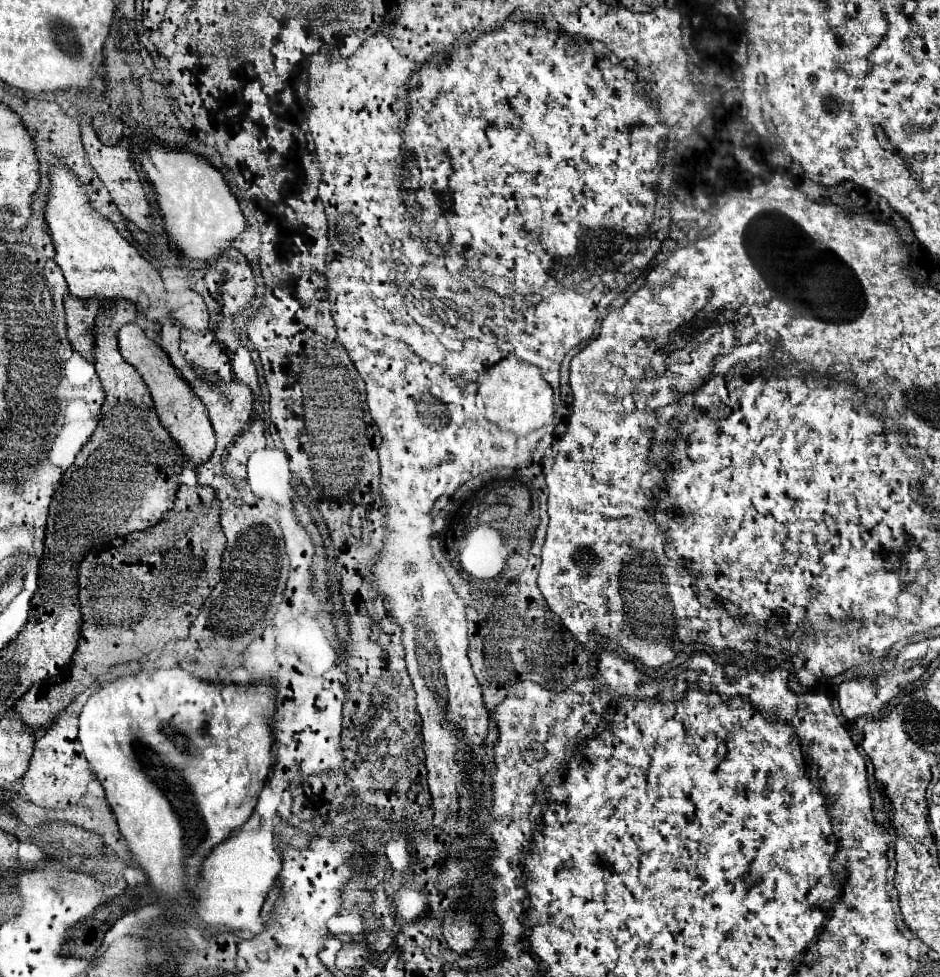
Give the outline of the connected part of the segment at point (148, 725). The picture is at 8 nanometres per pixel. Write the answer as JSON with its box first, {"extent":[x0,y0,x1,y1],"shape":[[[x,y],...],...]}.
{"extent":[80,669,274,903],"shape":[[[158,669],[154,673],[136,673],[130,677],[118,677],[104,687],[100,687],[94,695],[88,697],[86,705],[80,713],[80,743],[84,749],[84,755],[102,783],[106,791],[106,799],[116,815],[118,827],[122,835],[128,841],[128,847],[134,855],[134,859],[140,863],[140,867],[146,871],[150,883],[160,889],[162,893],[168,893],[178,903],[190,903],[186,899],[186,891],[190,891],[190,883],[194,883],[194,867],[198,867],[198,859],[202,855],[208,855],[222,839],[226,839],[234,829],[242,827],[246,819],[252,815],[258,795],[264,789],[268,771],[270,771],[270,751],[272,751],[272,735],[268,727],[268,715],[270,715],[270,703],[274,703],[274,691],[270,687],[240,687],[240,685],[214,685],[206,681],[198,681],[184,669]]]}

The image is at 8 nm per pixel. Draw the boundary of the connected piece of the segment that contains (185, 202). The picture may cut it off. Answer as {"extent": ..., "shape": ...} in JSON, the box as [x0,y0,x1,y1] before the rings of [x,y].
{"extent":[140,145,244,261],"shape":[[[150,145],[148,153],[140,155],[142,167],[148,173],[148,179],[152,181],[156,193],[158,193],[158,205],[164,215],[164,229],[170,235],[170,243],[178,247],[184,255],[192,259],[202,259],[202,261],[212,261],[216,259],[244,229],[244,215],[238,207],[236,197],[230,193],[230,187],[226,185],[224,177],[202,157],[186,151],[176,151],[176,149],[166,149],[160,145]]]}

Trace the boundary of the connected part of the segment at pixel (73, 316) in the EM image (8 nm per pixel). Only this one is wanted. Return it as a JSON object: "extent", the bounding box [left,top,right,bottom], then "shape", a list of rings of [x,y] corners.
{"extent":[64,293,100,361],"shape":[[[68,293],[64,297],[66,309],[66,325],[68,325],[68,339],[72,347],[88,361],[92,361],[92,347],[94,347],[94,317],[100,307],[100,299],[78,299],[76,295]]]}

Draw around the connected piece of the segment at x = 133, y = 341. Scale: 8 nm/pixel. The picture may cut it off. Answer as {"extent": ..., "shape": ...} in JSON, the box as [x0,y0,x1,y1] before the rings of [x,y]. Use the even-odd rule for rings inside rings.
{"extent":[118,323,216,465],"shape":[[[128,323],[126,327],[122,327],[118,331],[118,347],[120,347],[122,357],[132,367],[136,367],[136,371],[142,375],[144,383],[148,385],[154,405],[156,405],[158,419],[160,419],[162,427],[170,433],[170,437],[180,445],[184,457],[194,465],[206,463],[210,459],[210,455],[214,451],[214,443],[216,443],[214,431],[210,427],[208,411],[202,405],[202,401],[192,393],[188,383],[176,375],[176,369],[172,367],[168,355],[160,349],[160,345],[156,341],[148,339],[144,329],[140,329],[136,323]]]}

